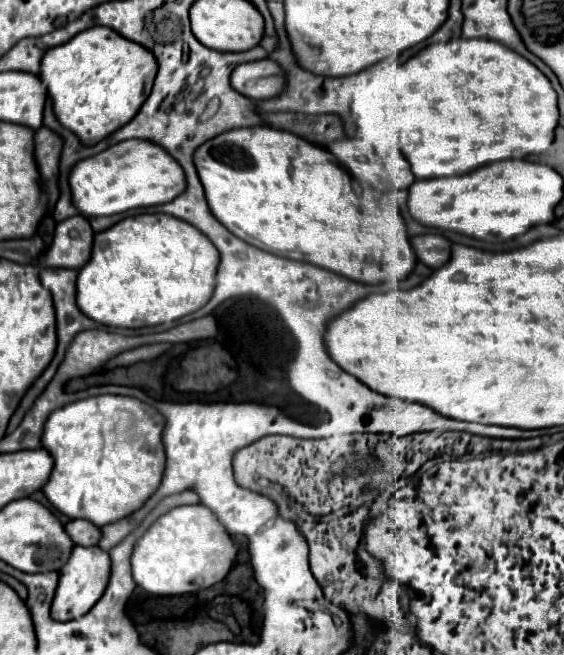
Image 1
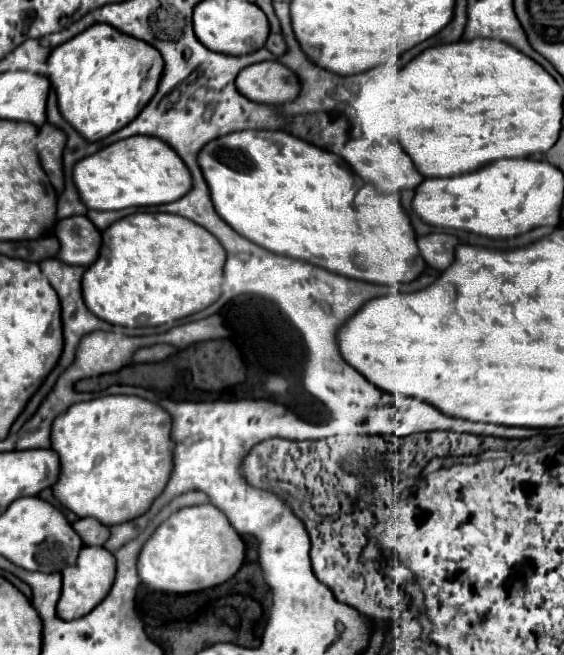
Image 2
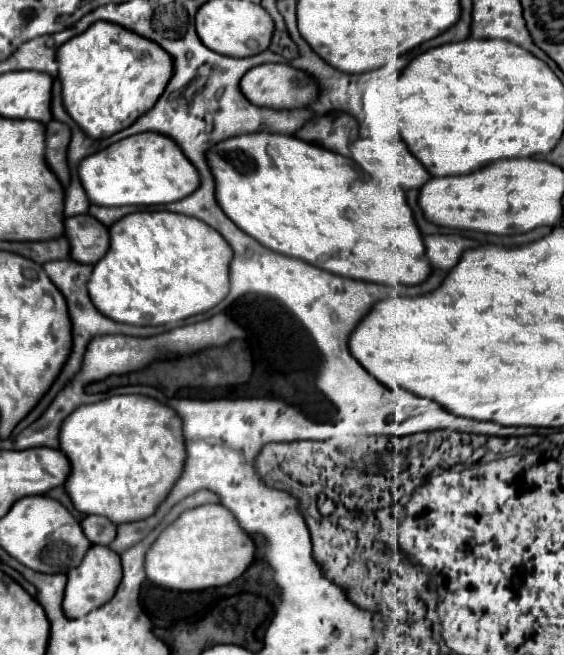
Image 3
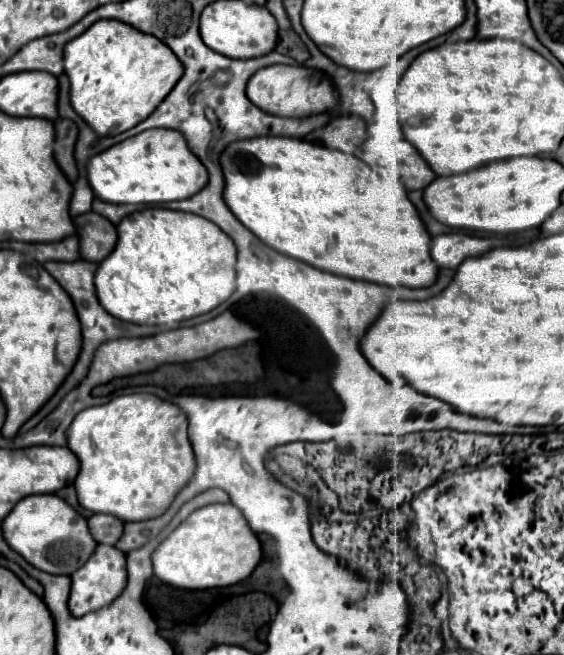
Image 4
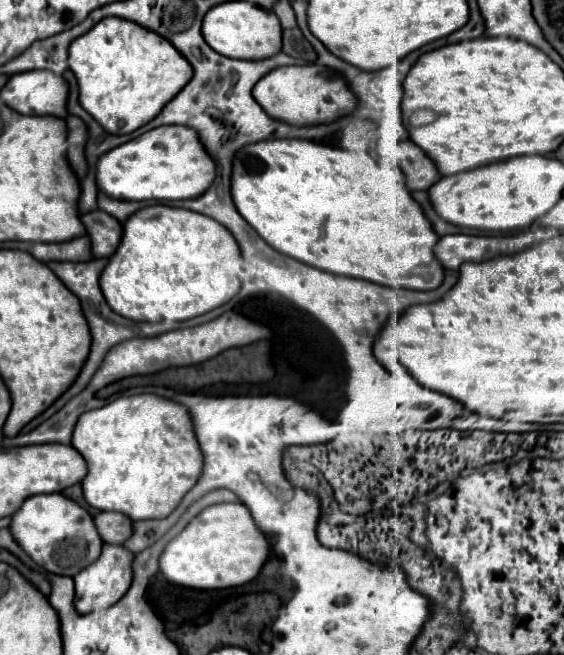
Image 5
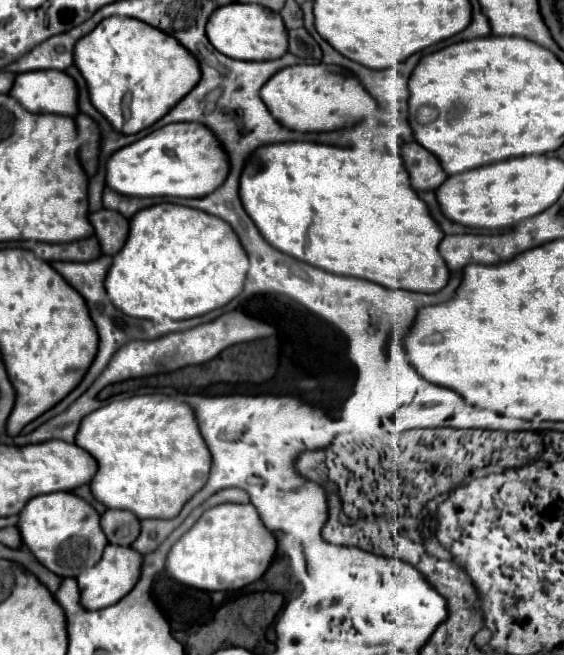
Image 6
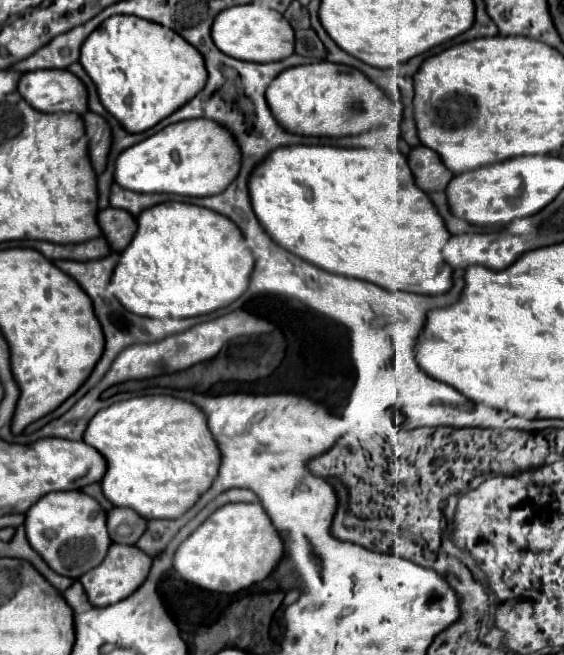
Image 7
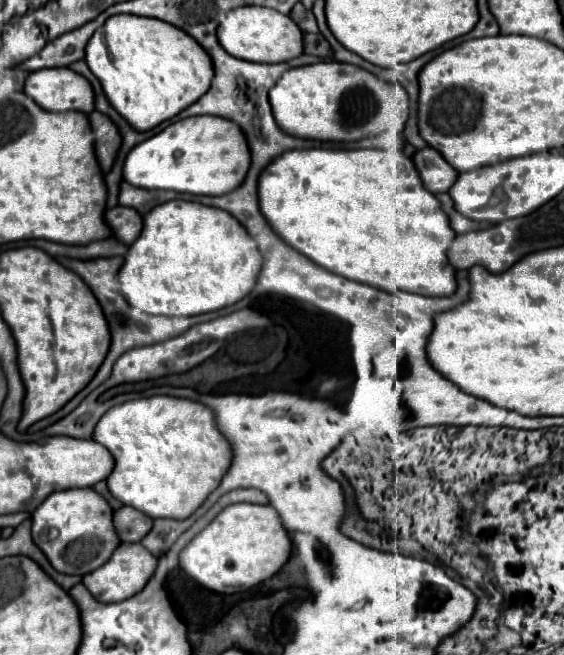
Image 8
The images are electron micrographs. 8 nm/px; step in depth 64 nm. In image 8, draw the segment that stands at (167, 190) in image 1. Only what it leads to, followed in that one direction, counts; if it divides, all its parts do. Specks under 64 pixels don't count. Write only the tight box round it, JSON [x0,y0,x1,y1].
[122,116,248,196]

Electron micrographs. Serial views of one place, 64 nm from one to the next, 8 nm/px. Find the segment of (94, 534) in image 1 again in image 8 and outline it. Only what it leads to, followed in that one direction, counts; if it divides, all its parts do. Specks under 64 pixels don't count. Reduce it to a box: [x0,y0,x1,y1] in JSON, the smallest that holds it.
[114,508,152,542]

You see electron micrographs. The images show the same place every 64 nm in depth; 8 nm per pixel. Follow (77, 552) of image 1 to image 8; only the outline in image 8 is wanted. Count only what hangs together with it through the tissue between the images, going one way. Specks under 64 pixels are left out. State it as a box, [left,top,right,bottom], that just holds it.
[82,544,158,604]

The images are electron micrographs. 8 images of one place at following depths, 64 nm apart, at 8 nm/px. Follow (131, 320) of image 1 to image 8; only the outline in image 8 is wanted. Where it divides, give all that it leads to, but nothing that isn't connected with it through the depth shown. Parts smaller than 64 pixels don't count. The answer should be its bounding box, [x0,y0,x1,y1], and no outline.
[118,200,262,316]

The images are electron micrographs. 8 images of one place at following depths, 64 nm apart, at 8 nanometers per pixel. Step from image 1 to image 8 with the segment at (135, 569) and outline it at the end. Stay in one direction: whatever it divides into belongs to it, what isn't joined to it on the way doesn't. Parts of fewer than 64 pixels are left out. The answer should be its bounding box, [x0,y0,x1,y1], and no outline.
[180,504,290,594]

